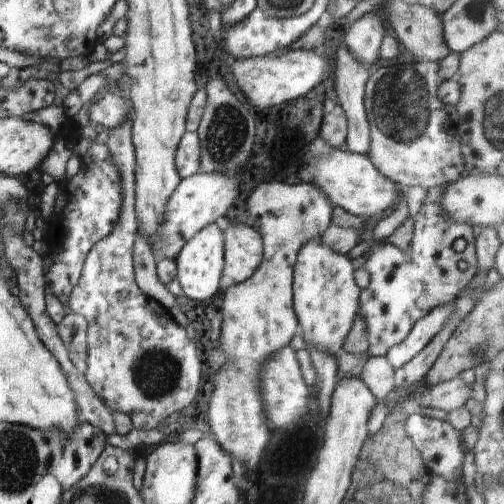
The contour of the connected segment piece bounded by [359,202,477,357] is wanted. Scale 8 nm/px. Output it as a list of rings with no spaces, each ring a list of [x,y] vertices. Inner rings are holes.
[[[425,202],[420,212],[414,217],[413,240],[410,244],[410,258],[396,246],[387,244],[371,246],[370,256],[366,260],[365,267],[370,273],[370,285],[361,290],[359,304],[361,314],[366,320],[367,340],[369,341],[368,354],[371,357],[386,357],[387,353],[398,344],[401,344],[410,333],[412,326],[423,318],[430,310],[454,301],[467,290],[470,282],[477,274],[477,259],[472,226],[467,223],[452,221],[438,206]],[[458,238],[467,241],[467,249],[463,253],[453,250],[453,243]]]

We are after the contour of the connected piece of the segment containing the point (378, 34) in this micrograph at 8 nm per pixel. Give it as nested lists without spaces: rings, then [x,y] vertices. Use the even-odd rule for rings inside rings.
[[[375,12],[360,18],[343,39],[354,59],[364,65],[374,65],[381,60],[379,53],[386,32]]]

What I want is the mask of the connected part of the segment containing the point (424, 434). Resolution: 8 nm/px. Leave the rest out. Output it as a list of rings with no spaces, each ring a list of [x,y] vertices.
[[[412,414],[407,416],[405,430],[416,451],[421,455],[425,469],[431,476],[442,476],[446,481],[459,483],[463,476],[463,461],[465,448],[463,447],[462,432],[456,430],[447,421],[440,421],[424,414]]]

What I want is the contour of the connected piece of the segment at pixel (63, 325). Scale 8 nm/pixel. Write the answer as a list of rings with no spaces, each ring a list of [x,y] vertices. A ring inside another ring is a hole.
[[[68,312],[57,325],[58,335],[70,361],[82,375],[87,372],[87,327],[86,318],[74,312]]]

